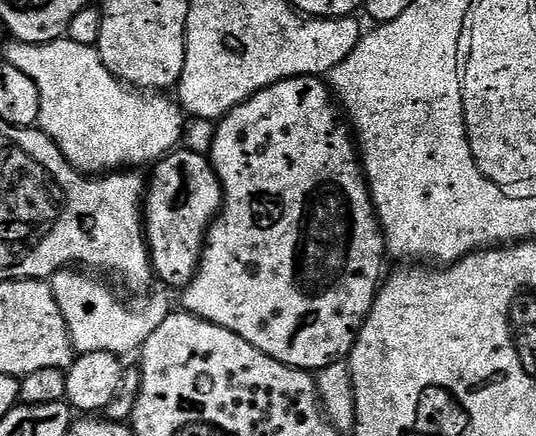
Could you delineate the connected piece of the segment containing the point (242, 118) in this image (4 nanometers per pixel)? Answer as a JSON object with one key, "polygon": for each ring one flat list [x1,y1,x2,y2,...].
{"polygon":[[303,75,278,81,254,93,216,123,216,136,212,142,210,158,212,167,220,178,220,184,224,186,224,206,209,226,196,276,183,288,183,310,214,325,222,325,222,329,230,329,230,333,238,333,238,337,242,337,242,341,250,341,254,349,262,349,262,353,274,357,274,361,282,361,282,365,296,367,299,371,318,373,323,367,347,360,370,313,372,303,376,300,376,293,382,282,380,270,384,267,384,259,386,260,386,248,380,220,376,217,376,209,372,206,368,193,353,132,342,118,341,108,327,82,314,75]]}

